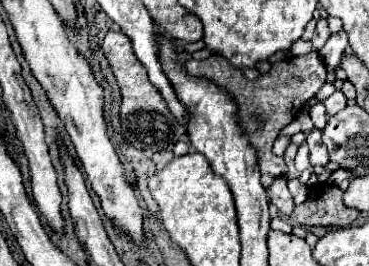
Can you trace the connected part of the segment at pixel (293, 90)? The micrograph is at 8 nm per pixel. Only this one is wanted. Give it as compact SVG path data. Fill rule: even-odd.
M313 51L307 55L297 55L297 57L291 57L287 61L273 63L267 73L261 73L253 81L245 79L237 67L233 67L225 57L219 57L219 55L211 55L211 57L201 59L201 61L189 59L185 63L185 67L189 73L203 75L233 95L235 103L239 105L239 123L245 127L251 145L257 149L261 173L269 173L273 177L285 175L287 165L285 165L283 157L273 155L271 147L273 147L273 141L277 139L279 131L285 125L289 125L297 117L301 107L309 99L313 99L317 95L317 91L323 87L327 69L325 69L325 63L319 57L319 53Z

